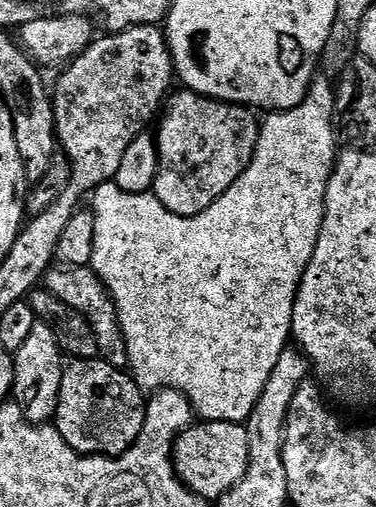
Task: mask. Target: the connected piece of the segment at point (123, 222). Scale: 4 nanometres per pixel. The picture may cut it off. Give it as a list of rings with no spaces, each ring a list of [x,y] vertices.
[[[316,78],[308,90],[308,96],[297,108],[276,110],[268,121],[260,124],[260,137],[248,169],[236,179],[234,186],[222,194],[202,214],[197,216],[179,216],[166,206],[151,191],[124,192],[114,182],[101,184],[91,197],[90,211],[94,218],[94,252],[91,269],[100,279],[105,291],[111,297],[111,307],[116,310],[116,318],[120,327],[120,335],[125,340],[128,355],[127,367],[132,370],[137,389],[155,394],[165,390],[181,392],[192,403],[192,411],[204,422],[226,422],[227,424],[244,424],[250,418],[254,406],[258,406],[258,398],[262,398],[262,390],[266,390],[266,382],[270,382],[270,374],[278,358],[282,358],[284,349],[289,347],[292,336],[292,319],[294,318],[294,302],[300,289],[300,279],[304,277],[306,266],[314,254],[314,246],[318,246],[318,234],[324,221],[324,199],[328,189],[328,179],[336,167],[338,155],[338,132],[334,127],[334,105],[336,94],[333,85],[324,78]]]

